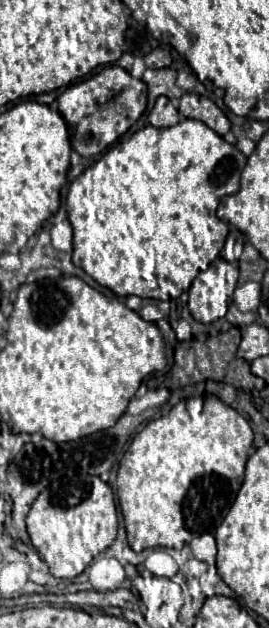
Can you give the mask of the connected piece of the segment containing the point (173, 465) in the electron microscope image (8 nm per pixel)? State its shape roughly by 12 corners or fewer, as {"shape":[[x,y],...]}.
{"shape":[[214,395],[132,439],[130,547],[182,549],[244,481],[250,423]]}

